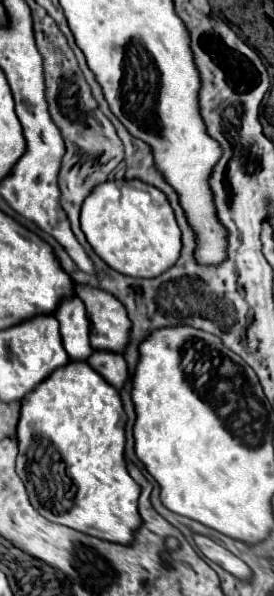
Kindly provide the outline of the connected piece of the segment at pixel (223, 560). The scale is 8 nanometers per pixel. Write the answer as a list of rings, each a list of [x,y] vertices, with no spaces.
[[[193,534],[193,540],[195,540],[195,546],[199,548],[199,552],[205,558],[209,558],[211,562],[219,564],[223,570],[231,572],[237,578],[251,578],[251,570],[247,570],[247,564],[243,564],[243,560],[233,556],[229,550],[225,550],[223,546],[213,542],[211,538],[207,538],[203,534]]]

